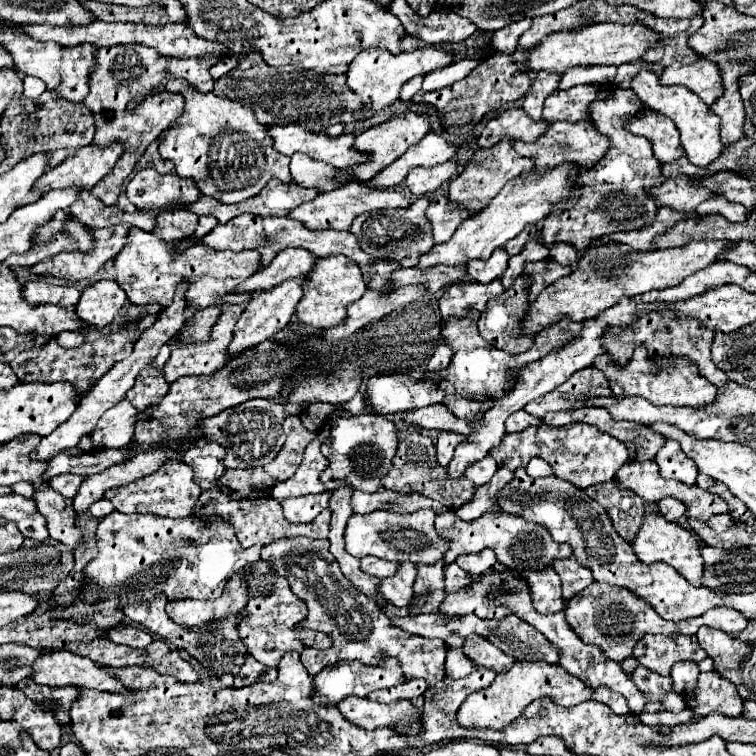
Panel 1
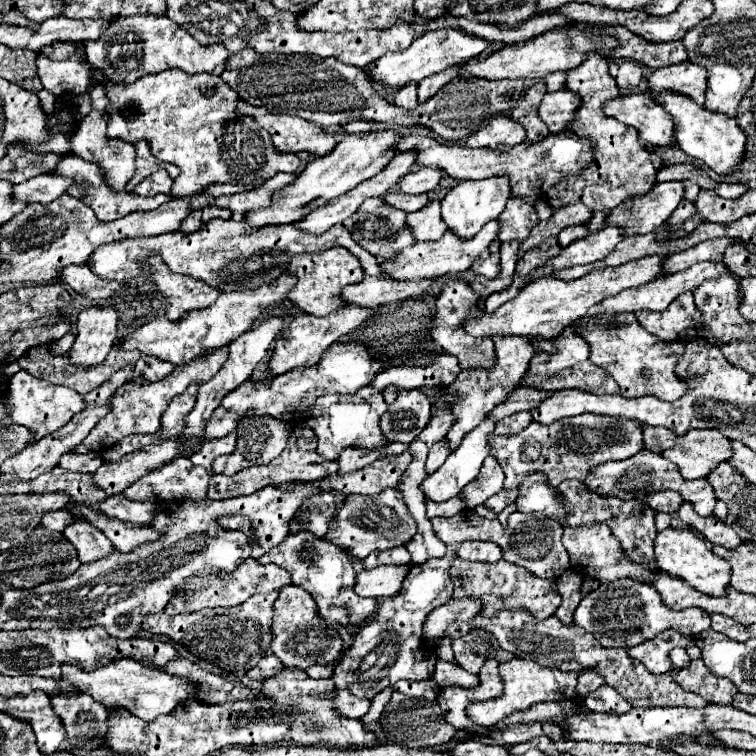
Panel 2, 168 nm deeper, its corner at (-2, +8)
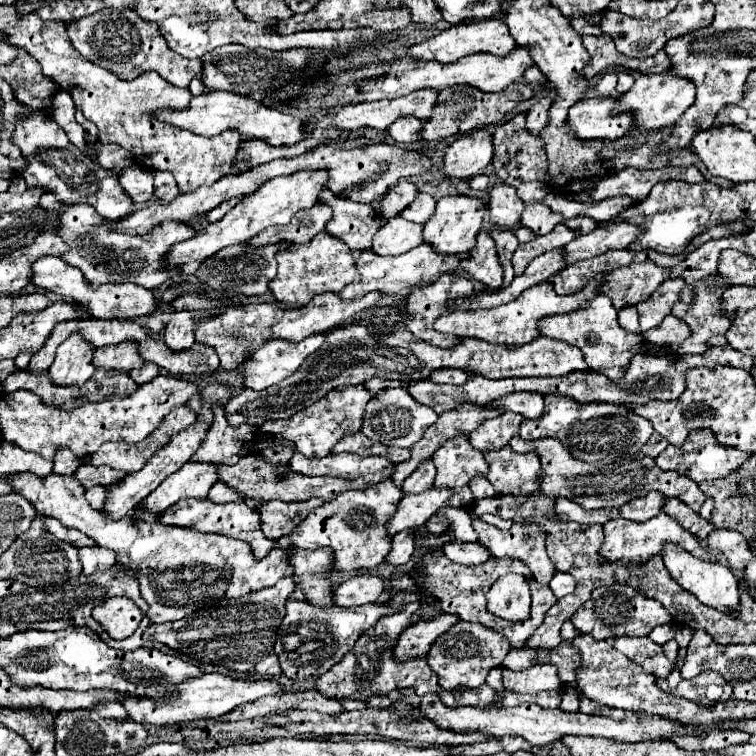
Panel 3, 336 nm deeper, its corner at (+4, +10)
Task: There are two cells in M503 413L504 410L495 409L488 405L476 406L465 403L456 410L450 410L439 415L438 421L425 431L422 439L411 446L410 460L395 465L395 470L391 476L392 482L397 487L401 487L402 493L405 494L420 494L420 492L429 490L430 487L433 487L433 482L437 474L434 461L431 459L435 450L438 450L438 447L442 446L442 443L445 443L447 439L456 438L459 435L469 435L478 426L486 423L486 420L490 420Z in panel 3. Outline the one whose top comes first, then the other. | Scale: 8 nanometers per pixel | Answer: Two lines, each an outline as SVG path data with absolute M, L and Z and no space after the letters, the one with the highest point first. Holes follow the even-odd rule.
M462 404L456 410L450 410L439 415L438 421L430 426L422 439L411 446L410 460L395 465L395 470L391 476L392 482L397 487L401 487L404 479L408 478L421 462L431 459L435 450L442 446L447 439L456 438L459 435L469 435L478 426L486 423L504 410L495 409L488 405L476 406L474 404Z
M432 459L421 462L418 468L404 479L404 483L401 484L402 493L420 494L420 492L429 490L430 487L433 487L436 474L437 471Z

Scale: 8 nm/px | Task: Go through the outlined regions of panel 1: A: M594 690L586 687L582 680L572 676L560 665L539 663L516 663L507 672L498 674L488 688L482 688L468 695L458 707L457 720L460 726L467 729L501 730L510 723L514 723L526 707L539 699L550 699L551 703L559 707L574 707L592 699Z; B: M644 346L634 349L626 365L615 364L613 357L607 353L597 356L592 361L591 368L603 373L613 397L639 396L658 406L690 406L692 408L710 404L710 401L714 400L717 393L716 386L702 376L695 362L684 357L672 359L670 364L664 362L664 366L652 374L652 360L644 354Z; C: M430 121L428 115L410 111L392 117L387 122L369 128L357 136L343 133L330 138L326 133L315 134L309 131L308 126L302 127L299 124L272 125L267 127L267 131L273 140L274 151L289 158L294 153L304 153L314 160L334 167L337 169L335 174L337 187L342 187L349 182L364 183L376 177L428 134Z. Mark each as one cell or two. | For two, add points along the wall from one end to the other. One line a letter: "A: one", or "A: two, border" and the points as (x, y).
A: one
B: one
C: two, border (355, 136), (352, 147), (367, 155), (358, 163), (337, 169)

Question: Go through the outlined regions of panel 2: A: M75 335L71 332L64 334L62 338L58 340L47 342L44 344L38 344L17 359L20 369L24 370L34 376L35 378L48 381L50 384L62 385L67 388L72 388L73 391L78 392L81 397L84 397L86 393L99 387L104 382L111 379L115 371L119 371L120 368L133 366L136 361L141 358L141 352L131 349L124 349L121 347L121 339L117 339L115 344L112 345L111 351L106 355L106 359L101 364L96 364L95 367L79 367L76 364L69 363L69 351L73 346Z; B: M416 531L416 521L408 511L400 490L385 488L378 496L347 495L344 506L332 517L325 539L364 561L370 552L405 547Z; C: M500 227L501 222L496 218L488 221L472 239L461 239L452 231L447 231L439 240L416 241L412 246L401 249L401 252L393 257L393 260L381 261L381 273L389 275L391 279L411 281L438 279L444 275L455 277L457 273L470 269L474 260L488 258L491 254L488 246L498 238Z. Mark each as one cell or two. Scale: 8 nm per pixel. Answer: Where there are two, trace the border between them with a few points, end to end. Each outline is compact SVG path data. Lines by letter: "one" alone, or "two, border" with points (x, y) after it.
A: two, border (54, 341), (51, 344), (51, 349), (55, 353), (68, 353)
B: one
C: one

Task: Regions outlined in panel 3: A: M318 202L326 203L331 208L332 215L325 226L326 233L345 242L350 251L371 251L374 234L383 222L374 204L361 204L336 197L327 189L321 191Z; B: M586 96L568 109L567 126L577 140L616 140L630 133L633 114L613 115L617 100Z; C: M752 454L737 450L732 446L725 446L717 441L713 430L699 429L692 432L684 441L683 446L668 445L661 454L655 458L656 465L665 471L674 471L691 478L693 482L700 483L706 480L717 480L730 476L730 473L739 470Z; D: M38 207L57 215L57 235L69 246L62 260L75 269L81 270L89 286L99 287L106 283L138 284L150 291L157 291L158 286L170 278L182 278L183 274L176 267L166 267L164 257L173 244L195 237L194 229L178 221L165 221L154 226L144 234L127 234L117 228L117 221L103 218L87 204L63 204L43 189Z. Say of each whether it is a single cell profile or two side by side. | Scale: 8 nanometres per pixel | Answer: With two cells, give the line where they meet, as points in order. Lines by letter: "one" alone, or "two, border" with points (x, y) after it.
A: one
B: one
C: one
D: one

